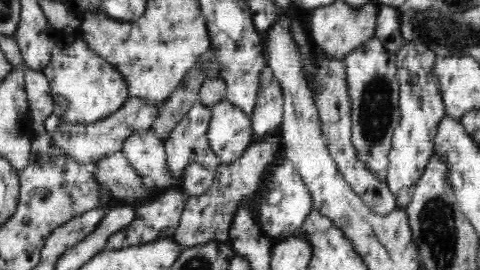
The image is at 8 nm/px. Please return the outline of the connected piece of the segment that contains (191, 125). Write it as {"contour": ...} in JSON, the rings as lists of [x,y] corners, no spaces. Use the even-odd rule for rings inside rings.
{"contour":[[[198,101],[170,131],[170,138],[165,140],[164,146],[167,171],[172,178],[181,178],[192,163],[213,171],[221,164],[210,148],[207,135],[210,120],[211,108]]]}

